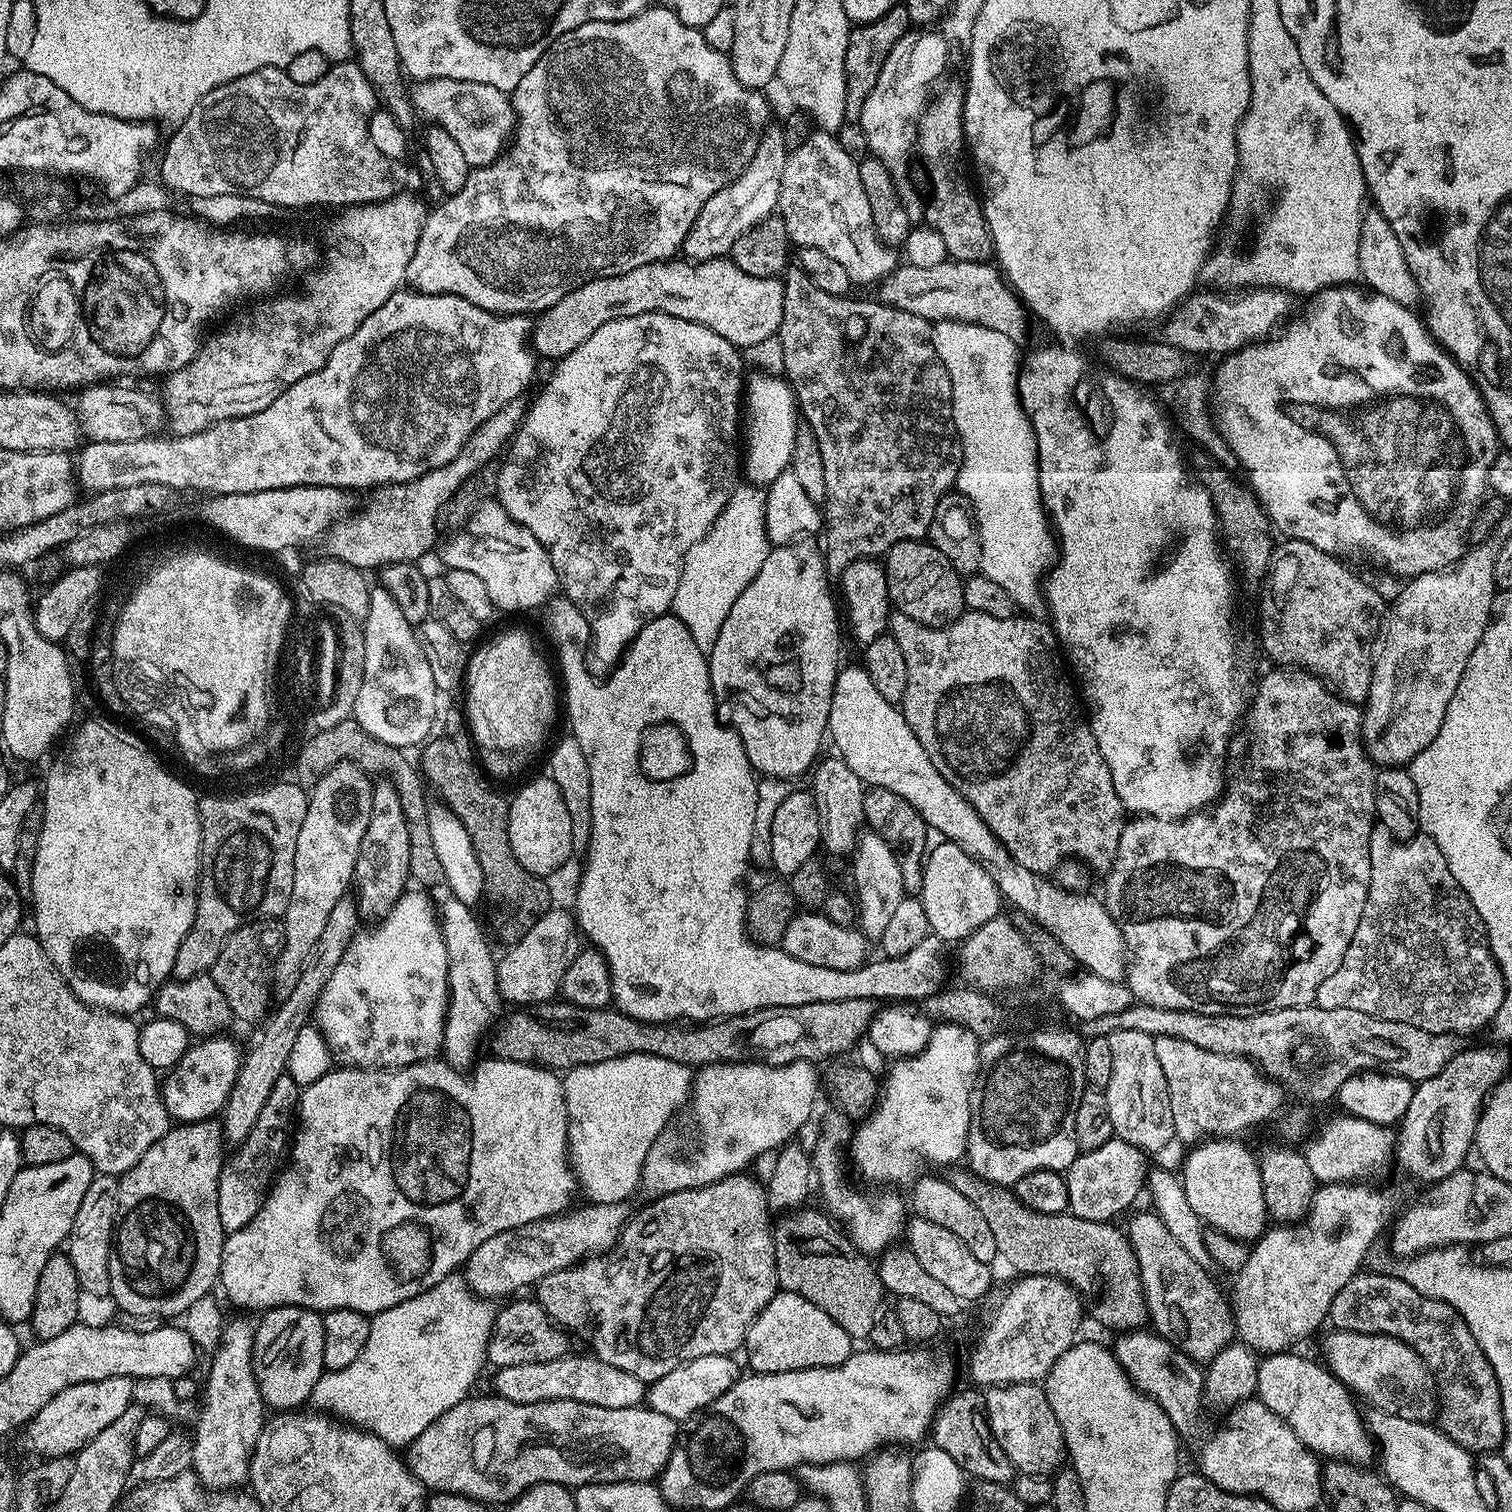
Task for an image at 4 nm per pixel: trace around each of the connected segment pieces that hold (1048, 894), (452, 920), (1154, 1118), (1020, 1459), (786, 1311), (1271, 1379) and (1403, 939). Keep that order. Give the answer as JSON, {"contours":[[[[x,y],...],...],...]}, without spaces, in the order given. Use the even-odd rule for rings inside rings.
{"contours":[[[[844,666],[836,675],[834,694],[830,698],[827,735],[830,737],[830,744],[840,751],[837,752],[839,759],[844,760],[846,766],[850,766],[850,770],[854,770],[854,774],[858,774],[858,778],[864,785],[868,788],[894,790],[894,794],[906,798],[906,802],[910,802],[910,806],[914,806],[914,810],[918,810],[918,814],[922,814],[928,827],[942,830],[945,841],[958,845],[962,850],[966,850],[966,854],[973,856],[979,864],[983,864],[984,869],[994,878],[1001,897],[1007,903],[1009,900],[1020,911],[1037,920],[1050,931],[1048,933],[1055,937],[1060,947],[1065,948],[1078,964],[1081,963],[1084,966],[1085,973],[1111,980],[1125,979],[1126,969],[1130,963],[1130,953],[1124,943],[1122,930],[1118,926],[1118,922],[1114,922],[1103,899],[1099,895],[1092,896],[1093,894],[1088,892],[1066,890],[1056,884],[1055,879],[1034,870],[1028,870],[1026,866],[1018,863],[1008,853],[1001,840],[993,834],[990,826],[986,826],[986,822],[982,822],[978,810],[974,810],[970,801],[957,788],[950,786],[950,782],[946,782],[946,778],[942,778],[942,774],[938,774],[938,766],[934,766],[934,762],[930,762],[930,754],[926,754],[922,742],[918,742],[914,730],[910,730],[910,722],[906,722],[903,711],[886,698],[882,698],[882,694],[878,694],[874,682],[870,682],[870,674],[864,667],[848,668],[848,666]]],[[[450,894],[445,895],[445,900],[438,904],[438,923],[448,955],[448,1013],[444,1016],[442,1056],[449,1066],[457,1070],[468,1070],[472,1063],[472,1067],[477,1063],[476,1051],[480,1048],[480,1039],[489,1035],[490,1029],[502,1016],[502,1001],[496,977],[498,960],[495,955],[492,957],[492,948],[484,941],[485,925],[480,925],[472,912],[475,911],[469,905],[458,902],[458,898]]],[[[1134,1029],[1114,1030],[1114,1034],[1107,1037],[1112,1052],[1112,1073],[1104,1093],[1106,1106],[1110,1106],[1112,1131],[1119,1139],[1141,1148],[1145,1154],[1153,1154],[1176,1140],[1166,1074],[1162,1072],[1158,1054],[1154,1054],[1154,1038]]],[[[1039,1383],[1001,1384],[987,1389],[984,1397],[988,1411],[988,1425],[996,1441],[1006,1450],[1015,1467],[1024,1474],[1046,1474],[1052,1476],[1065,1463],[1066,1449],[1064,1435],[1058,1418],[1054,1418],[1054,1410],[1050,1410],[1050,1402],[1046,1398],[1043,1387]]],[[[780,1290],[748,1327],[747,1348],[748,1364],[752,1367],[749,1369],[759,1374],[838,1366],[852,1355],[854,1341],[830,1314],[826,1314],[826,1310],[818,1310],[814,1302],[798,1294]]],[[[1296,1350],[1287,1352],[1274,1352],[1265,1355],[1260,1360],[1258,1370],[1258,1386],[1256,1396],[1274,1414],[1278,1414],[1298,1434],[1298,1438],[1304,1445],[1311,1448],[1317,1454],[1323,1454],[1326,1458],[1343,1458],[1357,1464],[1367,1465],[1368,1459],[1374,1456],[1374,1441],[1368,1431],[1365,1417],[1360,1417],[1356,1409],[1353,1393],[1343,1384],[1333,1372],[1329,1372],[1323,1363],[1315,1364],[1304,1356],[1299,1356]]],[[[1377,823],[1370,834],[1370,890],[1366,894],[1366,906],[1362,910],[1358,930],[1354,930],[1354,938],[1350,938],[1350,946],[1346,950],[1346,958],[1342,958],[1342,966],[1338,966],[1338,970],[1334,970],[1334,974],[1330,974],[1330,978],[1326,978],[1322,986],[1318,986],[1315,1007],[1326,1010],[1362,1010],[1362,1014],[1374,1014],[1374,1018],[1386,1018],[1390,1022],[1406,1022],[1410,1026],[1418,1026],[1418,1030],[1469,1034],[1468,1032],[1482,1024],[1491,1025],[1503,1001],[1504,975],[1500,963],[1494,958],[1491,946],[1488,945],[1488,934],[1484,931],[1482,918],[1478,910],[1474,910],[1474,902],[1470,902],[1462,886],[1458,886],[1454,874],[1450,874],[1442,850],[1438,850],[1438,842],[1423,834],[1411,836],[1409,840],[1396,840],[1390,830],[1386,830],[1386,826]]]]}

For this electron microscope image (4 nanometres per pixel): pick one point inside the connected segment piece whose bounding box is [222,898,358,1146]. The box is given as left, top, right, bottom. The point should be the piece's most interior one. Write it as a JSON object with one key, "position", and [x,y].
{"position":[268,1060]}

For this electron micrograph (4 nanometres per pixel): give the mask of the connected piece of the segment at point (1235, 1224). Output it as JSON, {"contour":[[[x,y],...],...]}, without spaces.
{"contour":[[[1208,1138],[1197,1143],[1184,1160],[1182,1183],[1186,1190],[1186,1202],[1194,1206],[1205,1225],[1222,1230],[1245,1242],[1255,1242],[1264,1235],[1270,1224],[1266,1198],[1262,1198],[1262,1174],[1257,1153],[1251,1152],[1240,1138]]]}

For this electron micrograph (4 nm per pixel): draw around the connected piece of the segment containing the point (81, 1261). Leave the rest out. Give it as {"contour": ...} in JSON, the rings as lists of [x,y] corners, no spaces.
{"contour":[[[96,1174],[90,1182],[90,1190],[86,1190],[86,1198],[82,1198],[82,1206],[78,1206],[78,1214],[74,1214],[74,1226],[66,1241],[66,1255],[77,1272],[77,1282],[87,1295],[89,1292],[92,1296],[107,1297],[110,1293],[110,1254],[119,1201],[119,1179]]]}

